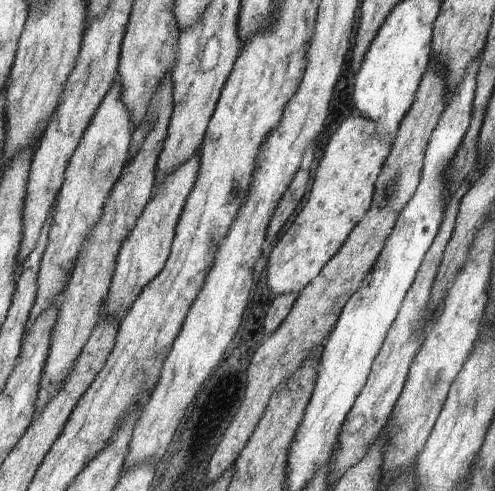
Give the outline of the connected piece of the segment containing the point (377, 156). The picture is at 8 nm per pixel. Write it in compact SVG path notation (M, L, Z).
M351 114L345 118L325 144L322 157L313 174L313 183L309 188L309 196L291 225L271 249L264 270L264 286L274 297L282 294L299 294L309 284L330 258L339 250L354 224L357 224L370 206L373 196L374 182L379 176L380 168L389 155L392 142L385 142L377 136L377 126L365 116Z

